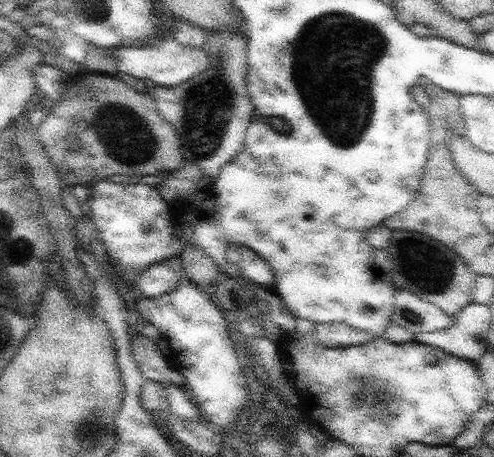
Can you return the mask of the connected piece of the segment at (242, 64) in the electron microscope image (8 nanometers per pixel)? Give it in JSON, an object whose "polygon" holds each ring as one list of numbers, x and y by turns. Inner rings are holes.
{"polygon":[[235,26,223,28,222,32,215,32,208,37,206,48,210,55,210,64,204,72,185,80,182,84,177,84,176,88,155,85,151,89,160,114,176,129,176,133,180,138,180,149,184,162,198,164,198,168,202,168,202,172,213,183,218,180,222,168,226,168,234,158,238,157,239,153,242,153,248,127,255,115,255,106,246,84,248,70,247,44,246,32,239,32]]}

